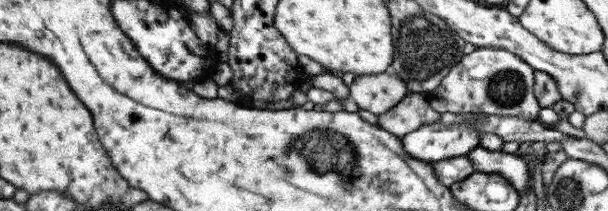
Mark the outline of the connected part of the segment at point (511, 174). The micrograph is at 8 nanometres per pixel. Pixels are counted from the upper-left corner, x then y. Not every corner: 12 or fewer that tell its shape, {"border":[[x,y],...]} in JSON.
{"border":[[478,146],[467,154],[478,173],[531,187],[523,157]]}

